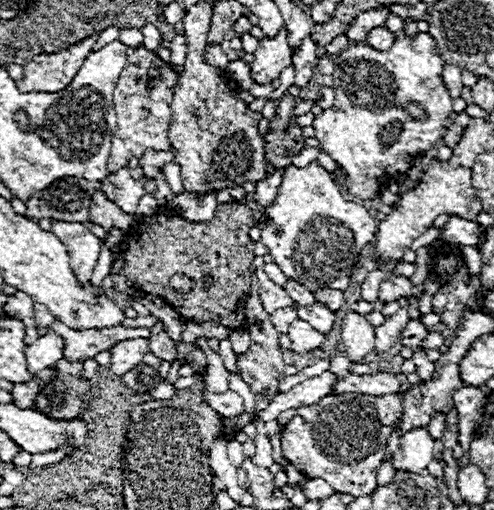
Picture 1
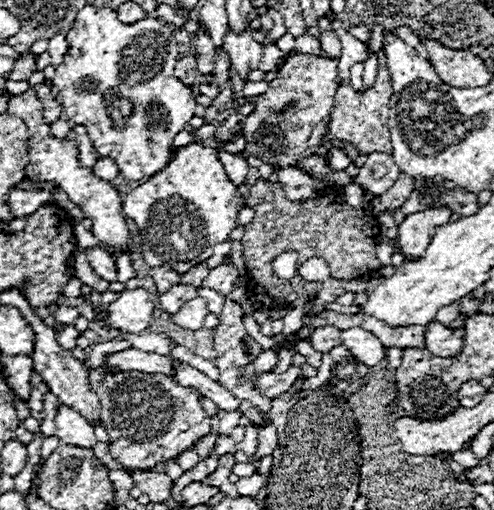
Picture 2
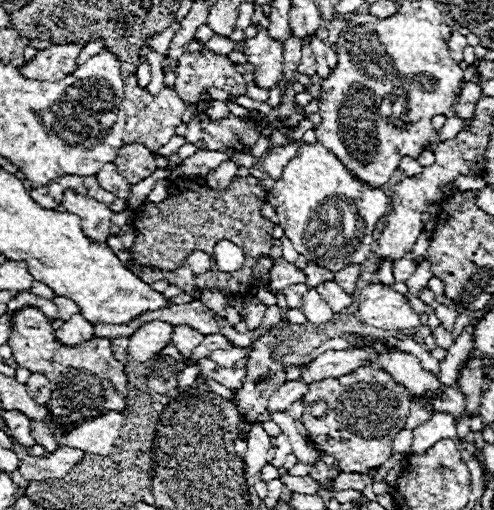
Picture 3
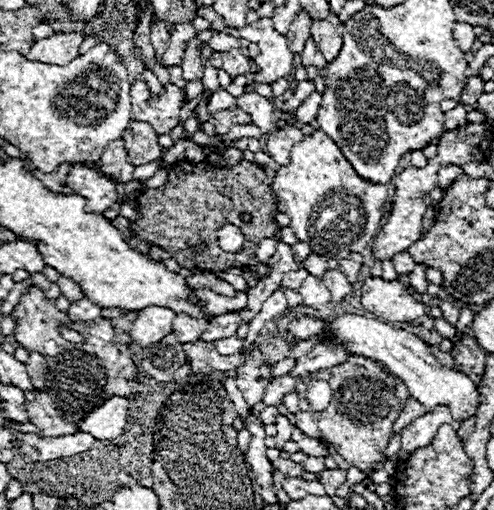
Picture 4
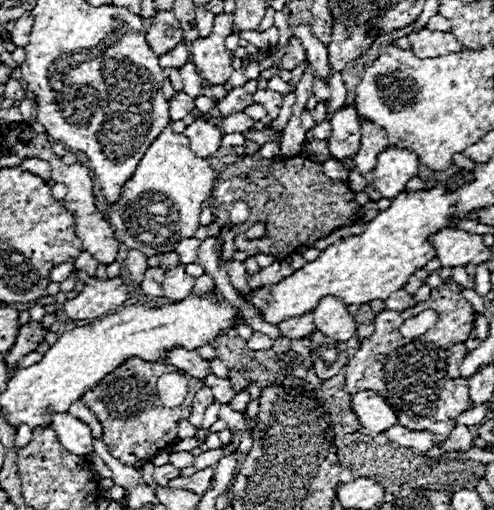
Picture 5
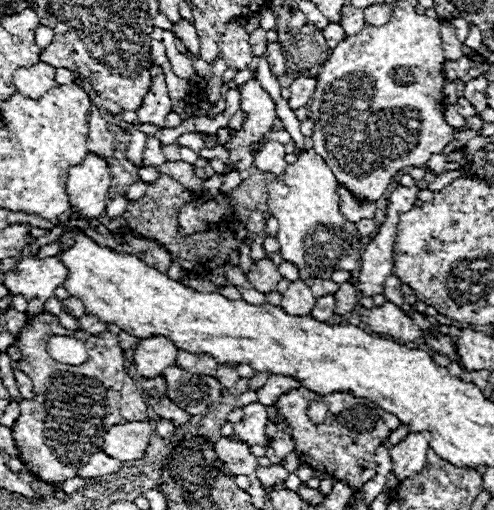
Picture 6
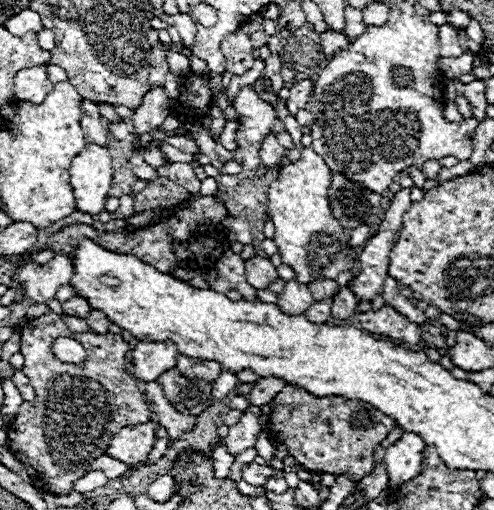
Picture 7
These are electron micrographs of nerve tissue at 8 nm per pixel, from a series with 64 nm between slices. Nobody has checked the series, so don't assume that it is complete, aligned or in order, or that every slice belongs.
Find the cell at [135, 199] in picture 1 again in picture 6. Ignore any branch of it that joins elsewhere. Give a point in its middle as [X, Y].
[139, 141]

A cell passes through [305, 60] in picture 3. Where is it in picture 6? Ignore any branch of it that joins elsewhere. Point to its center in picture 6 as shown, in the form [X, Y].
[302, 89]

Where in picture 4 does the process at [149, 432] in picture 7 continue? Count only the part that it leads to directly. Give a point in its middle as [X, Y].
[106, 423]

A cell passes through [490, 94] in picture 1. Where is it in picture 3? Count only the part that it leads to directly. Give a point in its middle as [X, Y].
[488, 70]

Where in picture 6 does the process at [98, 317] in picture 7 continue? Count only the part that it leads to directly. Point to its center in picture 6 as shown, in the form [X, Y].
[89, 323]

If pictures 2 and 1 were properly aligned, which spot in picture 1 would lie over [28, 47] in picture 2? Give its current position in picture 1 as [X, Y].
[479, 79]

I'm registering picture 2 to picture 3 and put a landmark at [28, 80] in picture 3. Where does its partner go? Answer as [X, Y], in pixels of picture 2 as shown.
[486, 88]

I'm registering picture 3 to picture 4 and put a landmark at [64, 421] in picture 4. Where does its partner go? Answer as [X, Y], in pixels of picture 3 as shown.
[64, 440]

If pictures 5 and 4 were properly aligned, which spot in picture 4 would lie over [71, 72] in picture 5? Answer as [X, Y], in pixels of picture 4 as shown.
[414, 76]

